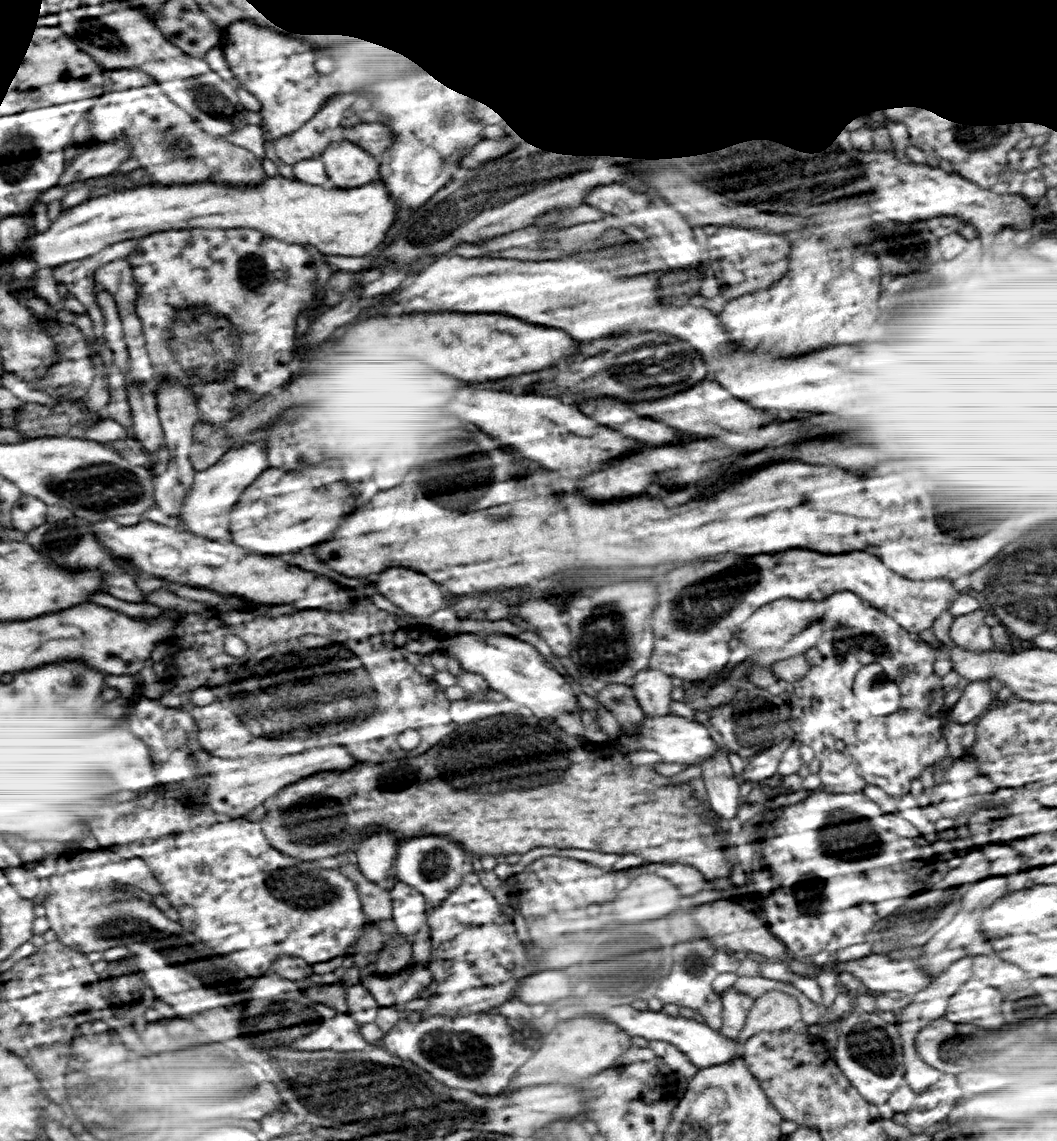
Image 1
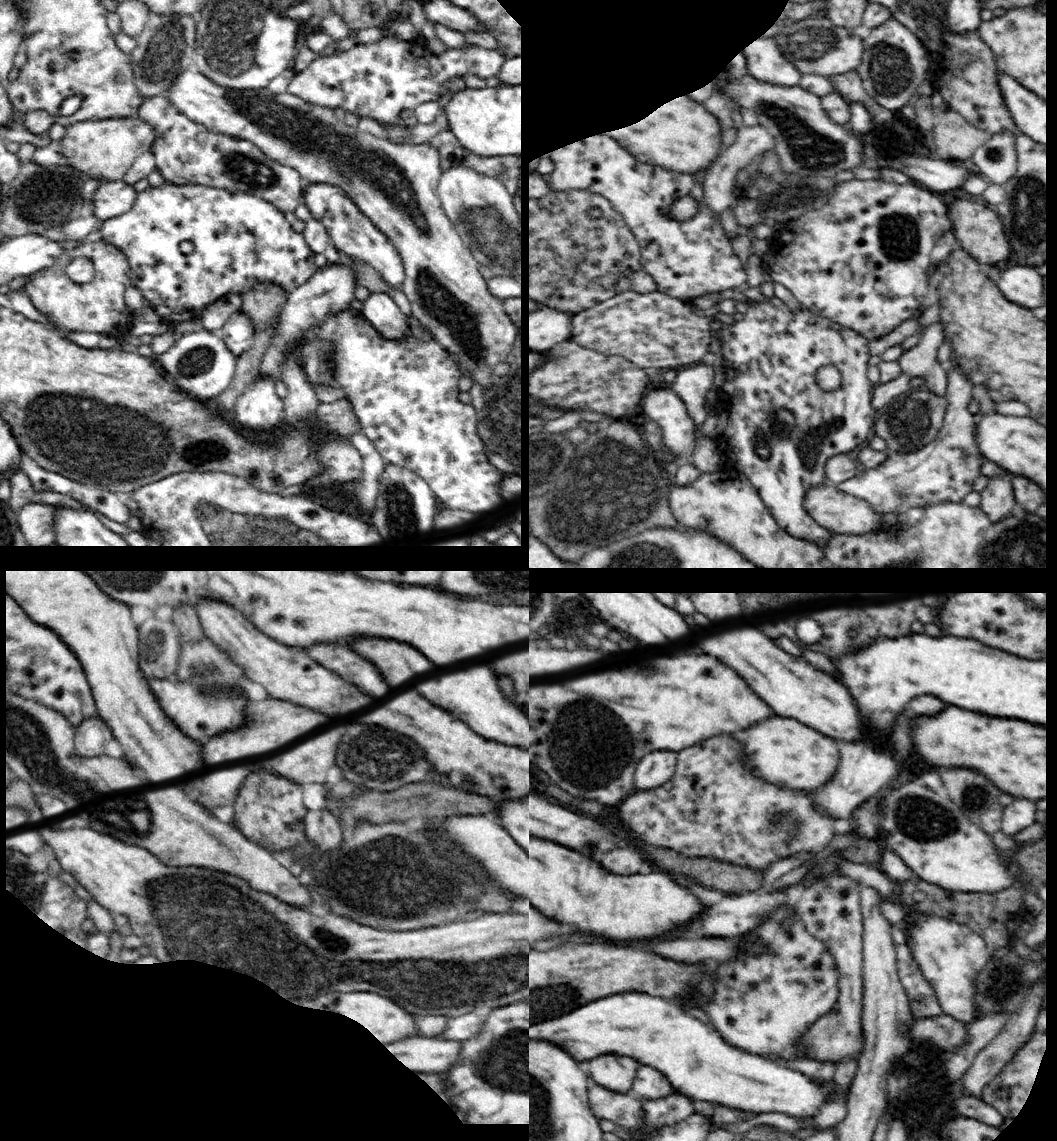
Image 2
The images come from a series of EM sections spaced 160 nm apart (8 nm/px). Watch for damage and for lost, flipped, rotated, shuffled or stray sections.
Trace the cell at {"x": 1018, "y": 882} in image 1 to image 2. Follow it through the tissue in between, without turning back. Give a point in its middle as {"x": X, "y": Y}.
{"x": 718, "y": 184}

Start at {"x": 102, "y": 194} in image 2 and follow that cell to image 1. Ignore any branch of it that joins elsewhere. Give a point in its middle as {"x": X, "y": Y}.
{"x": 549, "y": 985}

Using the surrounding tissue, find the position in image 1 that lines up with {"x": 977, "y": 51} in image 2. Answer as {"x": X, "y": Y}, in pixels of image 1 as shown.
{"x": 790, "y": 1088}

